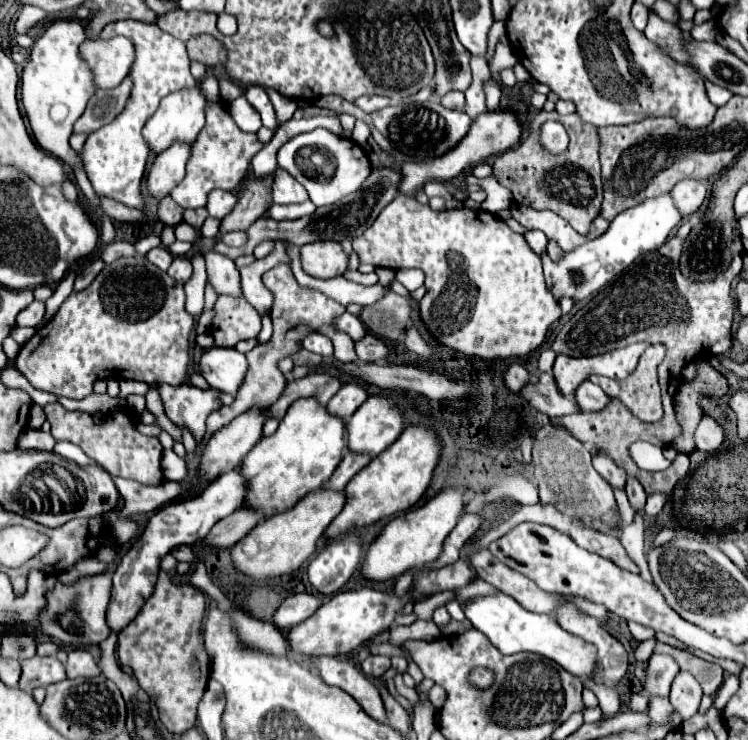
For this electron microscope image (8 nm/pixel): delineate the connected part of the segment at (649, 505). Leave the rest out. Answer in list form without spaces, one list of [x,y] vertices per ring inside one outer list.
[[[652,493],[652,495],[648,495],[644,513],[648,513],[648,515],[658,515],[658,513],[662,511],[662,507],[666,505],[666,499],[668,499],[668,497],[662,495],[662,493]]]

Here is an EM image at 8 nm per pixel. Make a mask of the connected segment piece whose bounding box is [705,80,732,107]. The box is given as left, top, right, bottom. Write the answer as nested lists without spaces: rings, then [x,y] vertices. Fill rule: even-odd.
[[[705,80],[705,88],[706,91],[708,91],[708,99],[710,99],[716,107],[726,105],[726,101],[732,97],[732,91],[722,89],[722,87],[718,87],[718,85],[712,85],[712,83],[708,83],[708,80]]]

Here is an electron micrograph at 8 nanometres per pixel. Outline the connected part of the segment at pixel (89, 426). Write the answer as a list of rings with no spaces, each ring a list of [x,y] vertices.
[[[49,403],[44,407],[47,420],[52,425],[52,437],[56,441],[70,441],[78,445],[90,459],[104,467],[110,475],[138,481],[142,485],[160,485],[164,479],[160,459],[163,447],[158,438],[146,436],[138,431],[138,419],[124,407],[114,409],[108,417],[96,425],[87,412],[68,411],[59,403]]]

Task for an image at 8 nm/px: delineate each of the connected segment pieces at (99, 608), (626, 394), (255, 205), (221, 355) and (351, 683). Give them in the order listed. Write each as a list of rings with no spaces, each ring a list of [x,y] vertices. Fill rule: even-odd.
[[[110,575],[86,577],[86,579],[76,581],[74,585],[56,583],[56,589],[46,595],[48,605],[40,613],[40,629],[46,635],[50,635],[52,639],[58,639],[68,645],[102,643],[110,633],[110,627],[106,623],[106,607],[108,607],[108,599],[110,599],[110,589],[112,589]]]
[[[650,345],[642,357],[640,363],[636,367],[636,371],[624,379],[624,381],[616,381],[616,379],[608,379],[608,377],[598,377],[598,375],[590,376],[589,380],[596,385],[600,385],[610,397],[620,399],[622,405],[626,405],[626,409],[630,409],[632,415],[636,415],[640,421],[644,423],[656,423],[662,419],[662,403],[660,403],[660,387],[658,387],[658,377],[656,377],[656,367],[660,365],[660,361],[664,359],[666,349],[664,345]]]
[[[274,173],[262,179],[250,175],[246,179],[246,189],[240,195],[236,207],[230,215],[226,215],[220,223],[220,233],[226,231],[244,231],[248,229],[258,217],[262,217],[272,205],[272,181]]]
[[[214,347],[200,359],[200,373],[212,389],[236,395],[248,371],[248,359],[236,349]]]
[[[314,657],[312,667],[320,671],[322,679],[328,685],[340,687],[350,693],[370,717],[380,723],[388,721],[378,687],[370,679],[366,679],[366,675],[362,675],[354,665],[350,665],[348,661],[338,661],[334,657]]]

